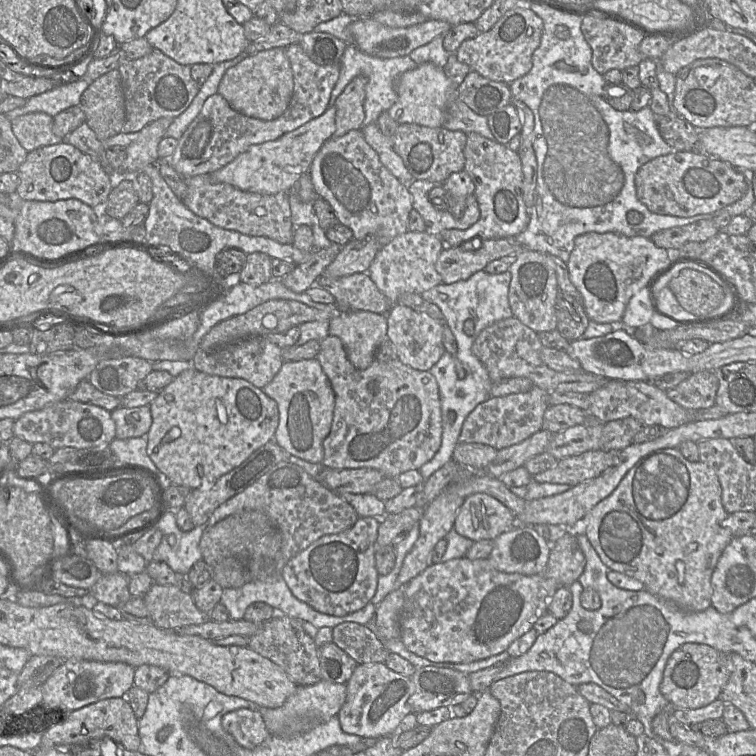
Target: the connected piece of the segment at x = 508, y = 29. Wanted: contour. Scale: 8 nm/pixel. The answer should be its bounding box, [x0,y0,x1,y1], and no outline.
[457,8,543,84]

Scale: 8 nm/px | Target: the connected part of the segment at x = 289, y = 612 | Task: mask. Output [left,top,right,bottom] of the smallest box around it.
[220,574,375,629]

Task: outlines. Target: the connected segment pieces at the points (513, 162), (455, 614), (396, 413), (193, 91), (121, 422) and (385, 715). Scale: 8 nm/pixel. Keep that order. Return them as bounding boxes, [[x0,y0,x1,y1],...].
[[440,132,530,246],[399,557,559,663],[316,335,442,478],[118,48,200,133],[111,405,152,438],[338,663,414,738]]

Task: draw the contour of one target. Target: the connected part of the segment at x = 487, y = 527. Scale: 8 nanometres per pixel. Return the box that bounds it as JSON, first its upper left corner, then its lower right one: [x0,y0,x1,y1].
[453,493,516,542]

